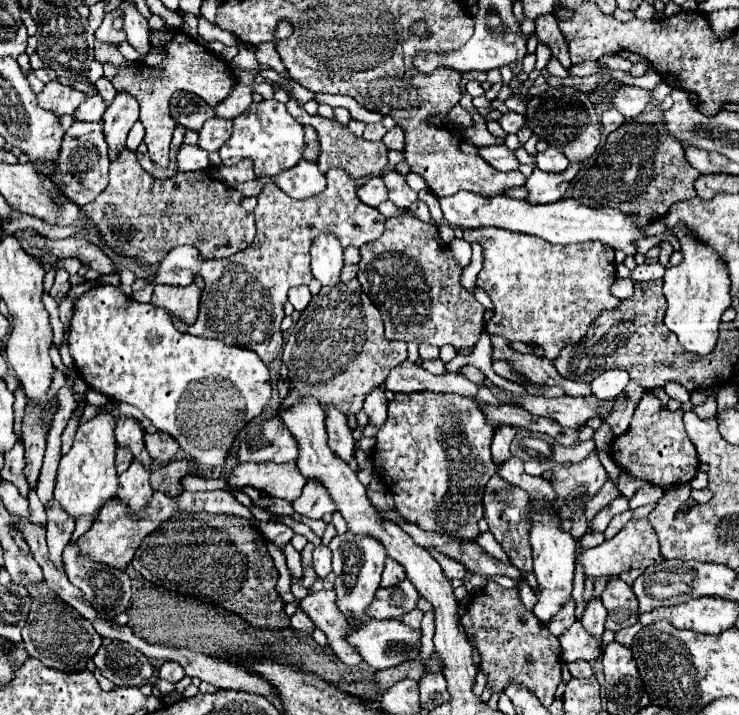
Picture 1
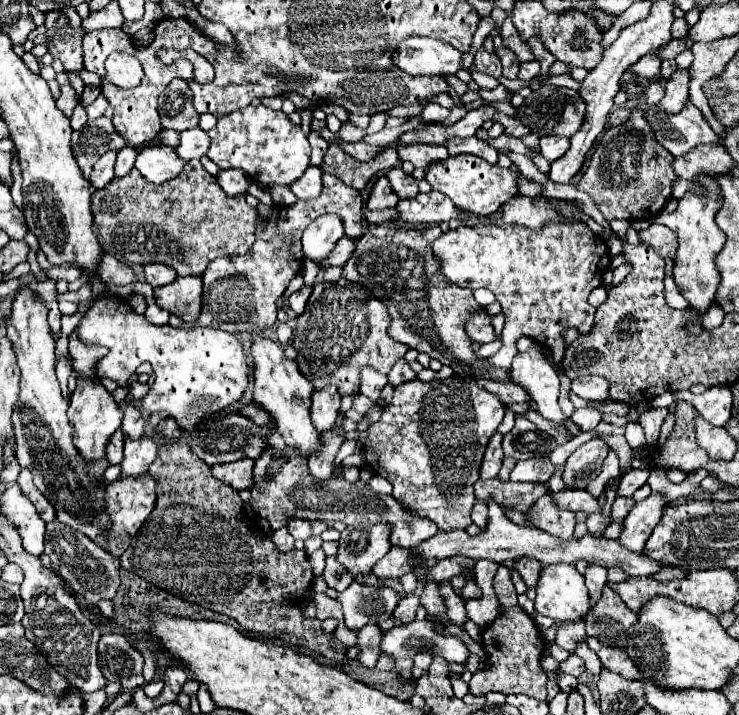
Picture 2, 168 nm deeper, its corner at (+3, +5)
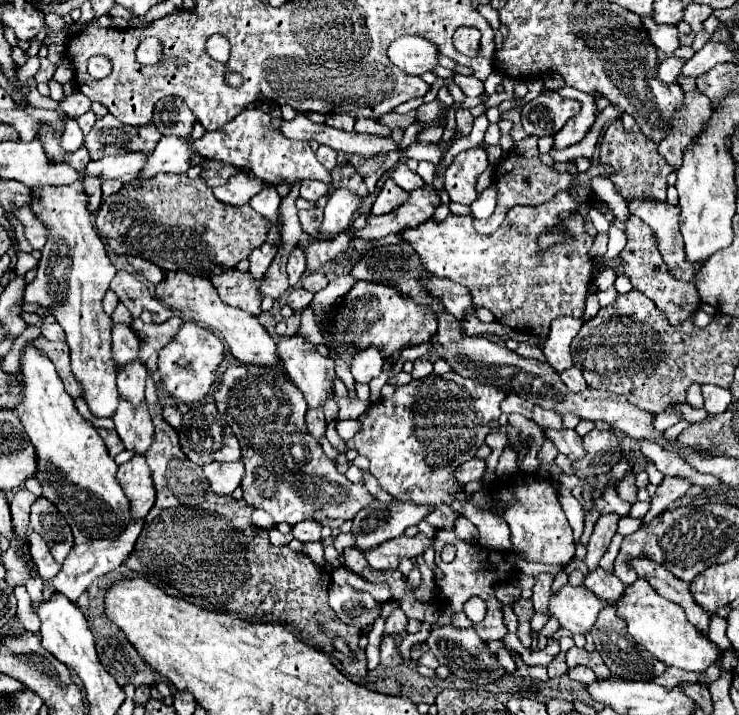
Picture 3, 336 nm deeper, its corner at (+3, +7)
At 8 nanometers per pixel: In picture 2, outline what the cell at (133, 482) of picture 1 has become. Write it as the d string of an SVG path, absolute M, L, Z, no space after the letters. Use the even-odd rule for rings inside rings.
M125 438L125 460L121 462L121 476L143 476L157 456L157 444L151 438Z

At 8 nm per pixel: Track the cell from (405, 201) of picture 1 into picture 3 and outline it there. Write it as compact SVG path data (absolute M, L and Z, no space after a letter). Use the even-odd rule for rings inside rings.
M405 162L399 164L399 166L391 172L391 178L393 178L393 182L395 182L397 186L401 186L401 188L407 190L407 192L413 192L413 190L425 186L423 178L421 178L417 172L411 172Z

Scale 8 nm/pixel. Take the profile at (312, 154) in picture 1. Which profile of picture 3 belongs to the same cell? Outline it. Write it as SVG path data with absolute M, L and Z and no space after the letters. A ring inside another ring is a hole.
M319 146L319 150L317 150L317 160L331 172L331 170L337 166L337 152L335 152L333 148Z

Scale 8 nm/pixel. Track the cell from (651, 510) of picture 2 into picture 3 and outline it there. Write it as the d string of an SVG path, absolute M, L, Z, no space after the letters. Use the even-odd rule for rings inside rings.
M665 476L663 484L657 488L657 494L651 500L651 510L643 518L645 524L647 520L653 520L657 514L665 512L679 496L685 496L685 492L691 488L691 480L683 476Z

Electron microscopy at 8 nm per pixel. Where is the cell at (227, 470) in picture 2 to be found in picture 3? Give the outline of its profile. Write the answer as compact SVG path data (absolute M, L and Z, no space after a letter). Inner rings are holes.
M211 462L203 466L203 474L207 476L213 492L217 494L231 494L243 476L241 462Z

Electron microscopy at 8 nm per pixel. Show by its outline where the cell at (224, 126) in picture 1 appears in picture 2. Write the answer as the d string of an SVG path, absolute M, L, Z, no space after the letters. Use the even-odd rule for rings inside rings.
M199 126L181 132L181 142L177 146L177 154L183 160L193 160L193 158L201 158L203 154L207 154L209 150L209 134L205 130L201 130Z

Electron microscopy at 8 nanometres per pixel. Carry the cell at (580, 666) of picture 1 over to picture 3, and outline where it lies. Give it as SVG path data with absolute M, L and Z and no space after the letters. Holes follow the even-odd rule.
M583 666L569 670L569 678L577 680L577 682L581 682L581 684L591 684L591 682L597 680L597 678L595 678L595 672L589 670L589 668L583 668Z

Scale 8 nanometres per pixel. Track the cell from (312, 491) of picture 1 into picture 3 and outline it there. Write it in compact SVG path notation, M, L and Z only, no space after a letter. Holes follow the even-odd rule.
M323 406L319 408L309 408L307 414L305 414L305 422L307 422L307 428L309 432L315 436L315 438L321 438L325 436L325 418L323 418Z

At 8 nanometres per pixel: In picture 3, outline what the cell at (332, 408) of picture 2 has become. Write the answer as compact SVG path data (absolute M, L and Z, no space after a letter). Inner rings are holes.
M299 332L281 338L277 344L277 354L283 360L291 382L301 388L307 406L317 408L325 404L327 392L331 390L335 378L333 360L321 356L317 346L305 340Z

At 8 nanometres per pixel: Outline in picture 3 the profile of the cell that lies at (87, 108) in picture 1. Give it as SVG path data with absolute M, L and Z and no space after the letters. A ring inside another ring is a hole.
M75 118L65 120L65 132L63 132L59 144L65 152L75 152L83 146L83 134L81 134L81 128L79 128Z

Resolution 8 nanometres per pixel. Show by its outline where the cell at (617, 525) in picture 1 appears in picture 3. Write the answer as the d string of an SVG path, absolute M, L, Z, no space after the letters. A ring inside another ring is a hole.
M631 472L631 474L627 474L619 484L617 484L617 494L623 498L623 500L627 500L627 502L631 502L631 504L635 504L637 502L637 486L635 486L635 474Z

